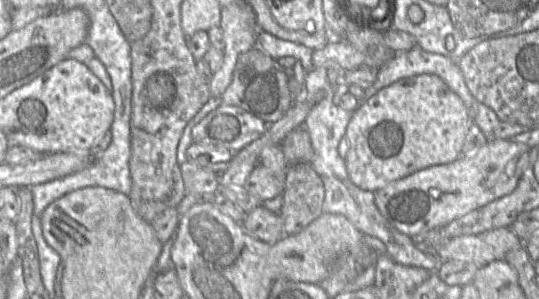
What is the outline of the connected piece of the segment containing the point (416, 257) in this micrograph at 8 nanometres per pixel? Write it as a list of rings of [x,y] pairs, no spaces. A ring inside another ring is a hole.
[[[263,30],[257,36],[257,47],[275,60],[286,56],[294,57],[301,62],[307,72],[305,86],[308,92],[307,102],[310,104],[311,109],[304,121],[304,126],[310,135],[314,151],[314,156],[309,164],[320,176],[324,185],[322,213],[343,215],[363,235],[370,235],[381,240],[386,246],[386,254],[395,262],[406,266],[421,267],[429,272],[434,272],[441,261],[424,253],[411,237],[399,232],[382,216],[376,207],[374,192],[358,188],[349,179],[345,160],[338,152],[338,145],[345,135],[353,112],[343,110],[334,104],[333,88],[329,84],[327,69],[314,68],[312,63],[313,50],[304,45],[280,39]]]

